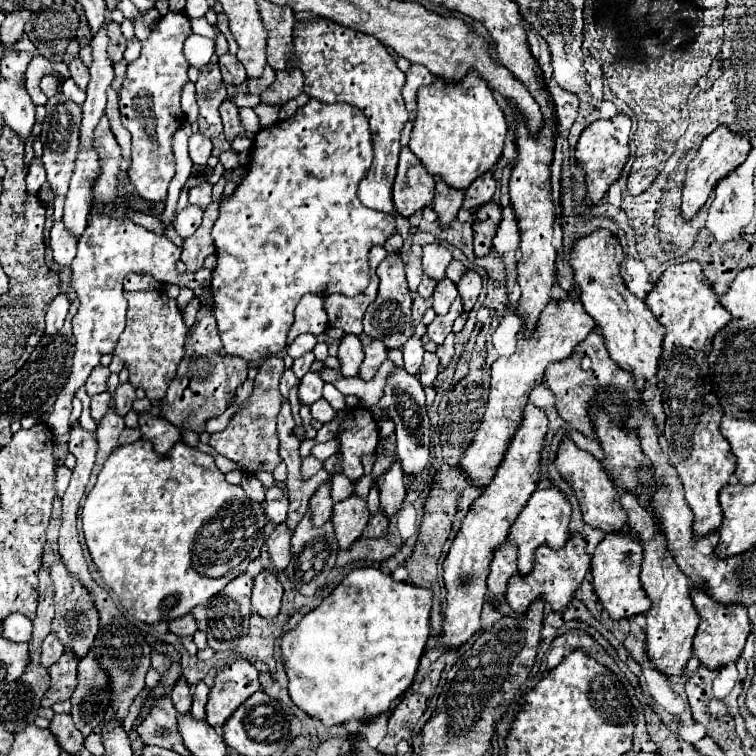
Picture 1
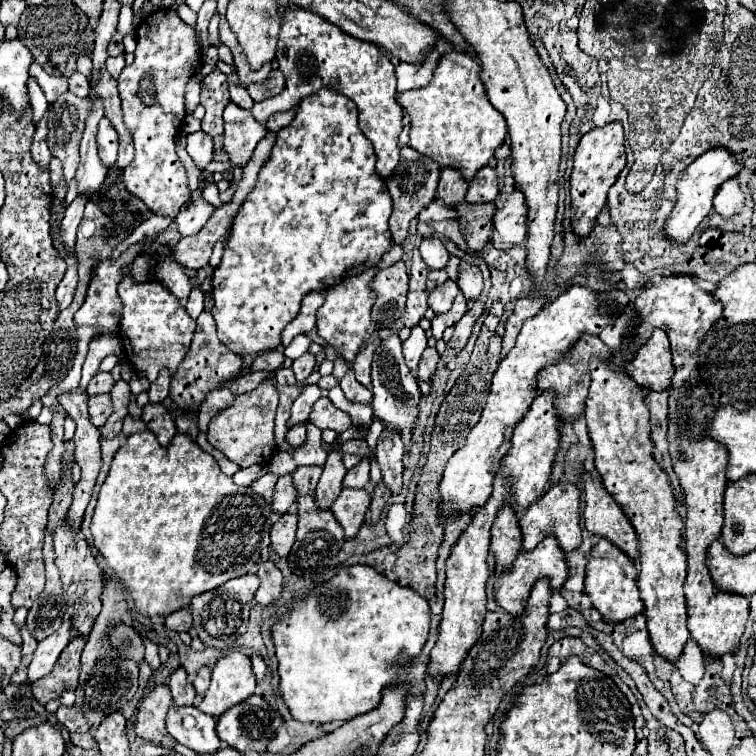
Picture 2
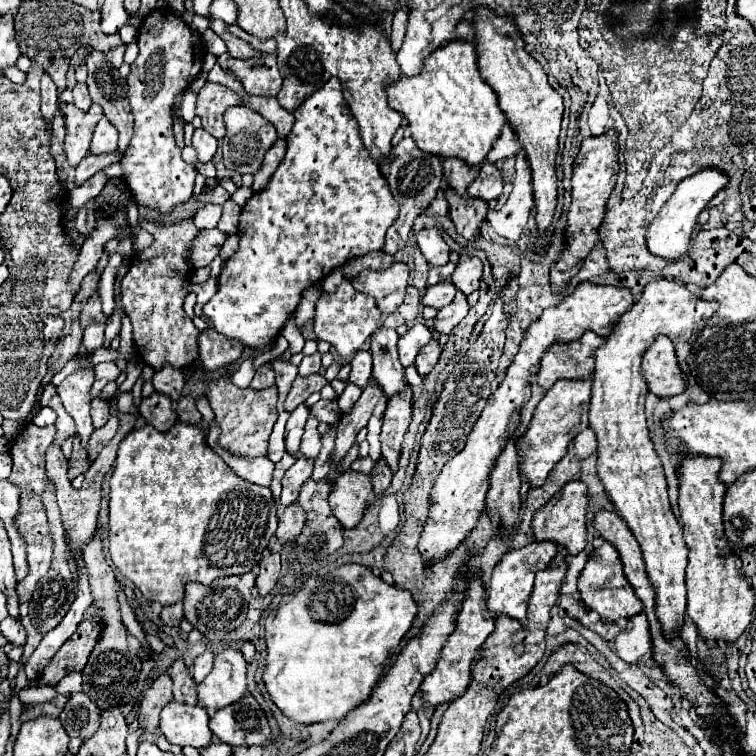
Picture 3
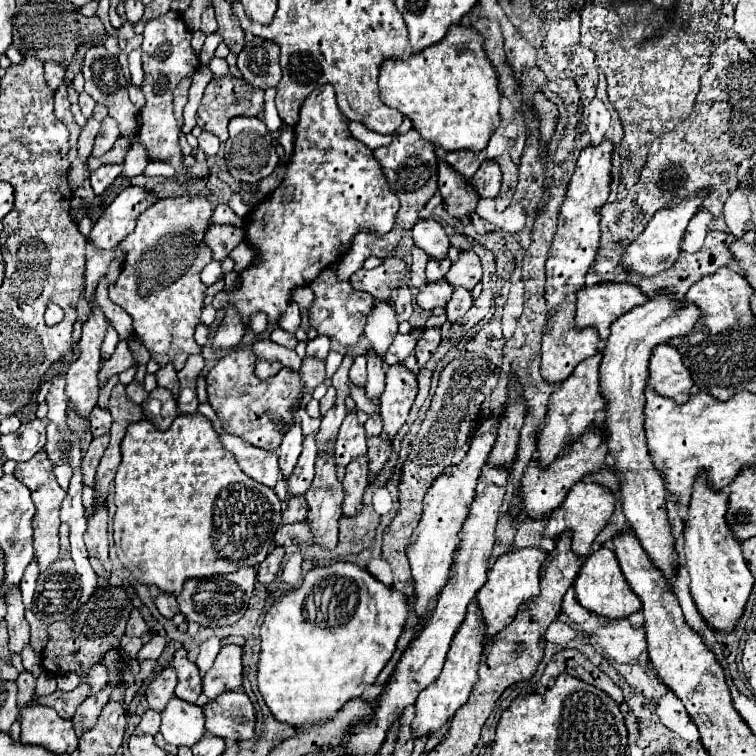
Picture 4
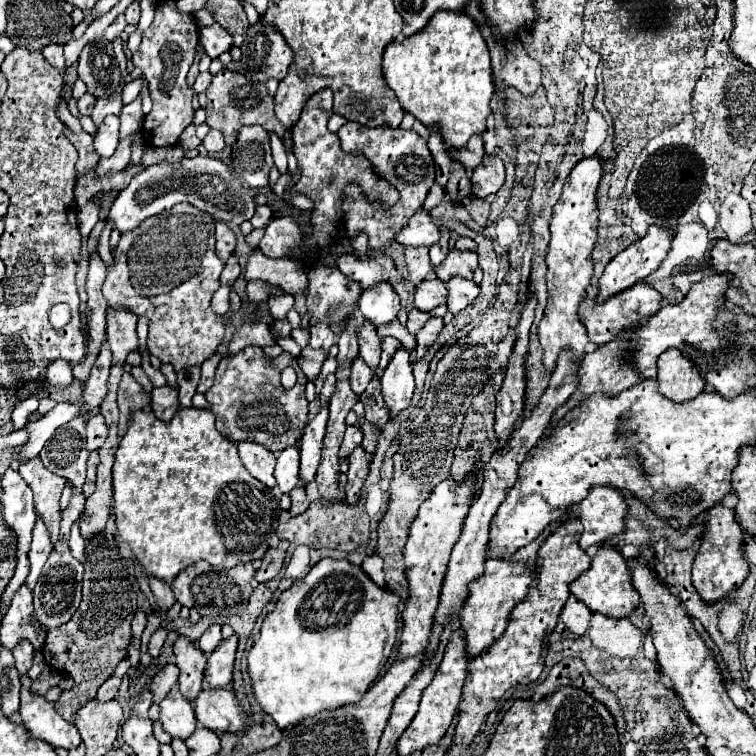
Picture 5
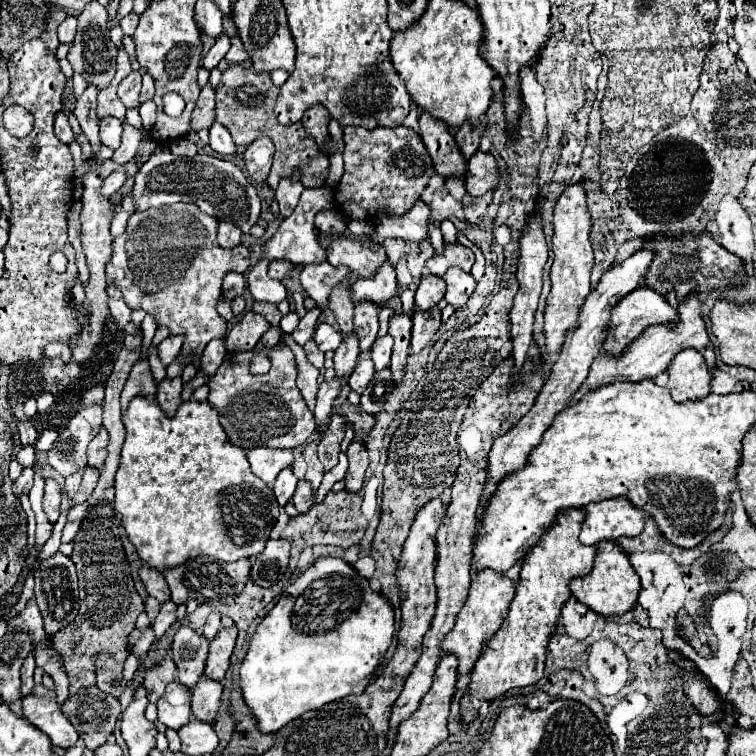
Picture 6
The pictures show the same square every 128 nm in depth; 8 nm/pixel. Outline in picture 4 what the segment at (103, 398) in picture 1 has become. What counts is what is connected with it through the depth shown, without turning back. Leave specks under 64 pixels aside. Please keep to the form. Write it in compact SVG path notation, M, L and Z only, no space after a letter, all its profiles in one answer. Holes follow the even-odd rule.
M96 406L96 408L90 412L88 420L90 420L90 432L92 432L92 436L94 436L94 438L104 436L104 434L108 434L108 432L110 432L112 416L110 416L110 412L108 412L108 410L102 410L102 408L98 408L98 406Z

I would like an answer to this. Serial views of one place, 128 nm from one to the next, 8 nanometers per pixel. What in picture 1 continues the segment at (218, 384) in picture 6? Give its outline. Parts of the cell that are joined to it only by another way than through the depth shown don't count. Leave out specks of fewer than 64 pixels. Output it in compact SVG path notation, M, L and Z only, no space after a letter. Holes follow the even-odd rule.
M276 356L266 358L260 364L258 376L254 380L254 392L250 394L250 398L240 404L238 412L234 412L234 416L230 418L230 424L222 432L210 436L208 444L216 452L242 464L248 472L256 472L256 470L272 472L276 464L282 462L278 454L278 436L276 436L276 416L280 412L280 400L282 400L282 394L278 390L278 380L282 372L284 372L282 358L276 358Z

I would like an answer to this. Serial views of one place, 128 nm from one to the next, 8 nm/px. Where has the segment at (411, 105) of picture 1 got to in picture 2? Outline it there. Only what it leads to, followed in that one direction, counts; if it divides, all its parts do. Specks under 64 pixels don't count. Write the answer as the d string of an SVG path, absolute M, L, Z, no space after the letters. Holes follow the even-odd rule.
M436 48L428 50L424 60L420 64L400 62L396 66L396 78L398 78L398 92L406 92L412 88L422 88L430 82L432 72L440 60L440 52Z

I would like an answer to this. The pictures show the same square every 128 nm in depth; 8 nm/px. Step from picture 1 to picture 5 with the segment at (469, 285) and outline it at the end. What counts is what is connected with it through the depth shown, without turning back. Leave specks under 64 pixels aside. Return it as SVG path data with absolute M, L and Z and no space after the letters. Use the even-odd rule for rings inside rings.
M450 248L446 260L438 266L434 266L436 276L442 282L448 282L452 276L462 276L466 280L472 280L472 272L478 266L478 254L472 250L456 250Z

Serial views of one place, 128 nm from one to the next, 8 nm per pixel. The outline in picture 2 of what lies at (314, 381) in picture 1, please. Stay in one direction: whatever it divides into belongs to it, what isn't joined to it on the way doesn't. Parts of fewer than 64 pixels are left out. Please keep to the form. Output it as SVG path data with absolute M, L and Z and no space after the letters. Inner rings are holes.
M304 386L304 392L296 398L292 412L290 412L290 420L288 420L288 428L296 426L296 424L304 424L308 422L308 414L312 410L312 404L320 398L320 388L318 386Z

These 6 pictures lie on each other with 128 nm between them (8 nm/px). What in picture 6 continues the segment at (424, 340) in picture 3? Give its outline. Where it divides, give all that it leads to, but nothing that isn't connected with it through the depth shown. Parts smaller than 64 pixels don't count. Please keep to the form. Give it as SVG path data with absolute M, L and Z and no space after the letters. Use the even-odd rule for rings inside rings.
M382 336L382 338L376 338L376 342L372 344L372 360L376 364L376 370L382 370L390 364L390 354L392 354L392 336Z

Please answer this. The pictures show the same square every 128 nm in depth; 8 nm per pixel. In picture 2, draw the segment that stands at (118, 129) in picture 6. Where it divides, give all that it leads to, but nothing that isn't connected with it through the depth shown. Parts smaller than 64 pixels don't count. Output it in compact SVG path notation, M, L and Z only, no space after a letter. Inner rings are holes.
M102 118L98 124L98 154L100 160L106 166L114 166L116 164L116 152L118 152L118 134L112 128L112 124Z

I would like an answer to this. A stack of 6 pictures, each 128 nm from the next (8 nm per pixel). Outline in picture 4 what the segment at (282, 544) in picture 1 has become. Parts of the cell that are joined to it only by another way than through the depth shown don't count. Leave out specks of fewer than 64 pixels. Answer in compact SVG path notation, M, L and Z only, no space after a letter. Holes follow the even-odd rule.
M290 496L286 510L282 512L282 524L292 524L308 518L308 504L304 496Z

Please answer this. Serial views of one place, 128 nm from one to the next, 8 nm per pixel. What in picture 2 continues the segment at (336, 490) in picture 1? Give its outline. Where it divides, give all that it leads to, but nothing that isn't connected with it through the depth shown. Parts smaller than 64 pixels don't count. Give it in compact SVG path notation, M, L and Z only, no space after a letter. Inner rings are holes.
M364 458L360 464L356 464L352 470L348 470L344 478L344 486L348 488L364 488L370 480L370 462Z

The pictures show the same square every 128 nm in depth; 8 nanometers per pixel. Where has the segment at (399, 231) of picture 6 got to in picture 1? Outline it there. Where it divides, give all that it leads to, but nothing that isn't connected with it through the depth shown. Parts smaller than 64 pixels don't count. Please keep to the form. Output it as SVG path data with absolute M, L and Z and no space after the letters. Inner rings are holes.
M428 244L422 248L422 264L424 264L424 272L434 278L434 280L442 280L446 274L446 268L452 260L452 252L440 244Z

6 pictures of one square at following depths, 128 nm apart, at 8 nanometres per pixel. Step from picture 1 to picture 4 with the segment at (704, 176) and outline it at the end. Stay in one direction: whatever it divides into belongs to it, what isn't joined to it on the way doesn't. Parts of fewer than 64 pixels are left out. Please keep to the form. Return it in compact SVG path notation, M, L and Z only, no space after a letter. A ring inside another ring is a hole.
M704 192L696 194L694 198L688 198L684 200L684 204L678 204L676 208L664 208L660 212L656 212L652 216L652 220L648 222L646 230L626 248L624 252L624 258L622 258L622 264L626 268L626 272L632 272L632 274L640 274L640 276L654 276L658 272L664 272L666 268L670 268L678 254L680 254L680 242L684 238L684 232L686 232L686 226L690 222L690 218L698 212L702 200L704 200Z

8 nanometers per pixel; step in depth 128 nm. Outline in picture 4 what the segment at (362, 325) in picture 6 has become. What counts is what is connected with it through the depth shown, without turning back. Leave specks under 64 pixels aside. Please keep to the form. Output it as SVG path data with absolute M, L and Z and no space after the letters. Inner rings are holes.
M370 348L366 352L368 358L368 384L366 384L366 396L378 398L384 390L384 360Z

